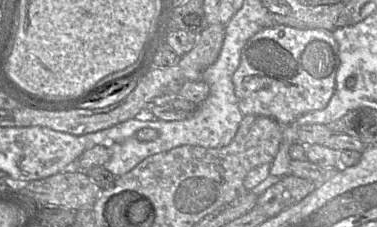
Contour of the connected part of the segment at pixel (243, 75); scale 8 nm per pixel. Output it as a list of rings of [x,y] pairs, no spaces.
[[[285,25],[262,28],[245,43],[239,66],[232,76],[239,109],[243,115],[270,117],[282,126],[292,124],[299,116],[327,106],[335,90],[338,68],[339,48],[332,32]]]

